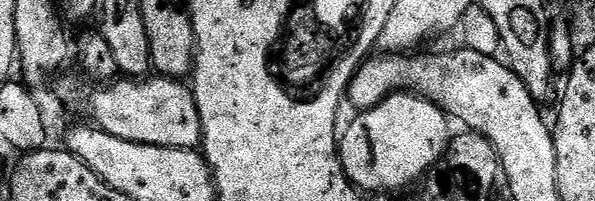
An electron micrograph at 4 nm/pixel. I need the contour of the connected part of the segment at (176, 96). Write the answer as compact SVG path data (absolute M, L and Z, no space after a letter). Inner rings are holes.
M159 74L152 77L153 80L120 78L97 87L94 90L97 92L92 93L82 88L78 81L64 78L55 81L57 84L54 90L57 98L74 110L88 104L88 112L92 115L91 123L114 138L146 146L199 149L202 144L200 119L191 87L176 78Z

